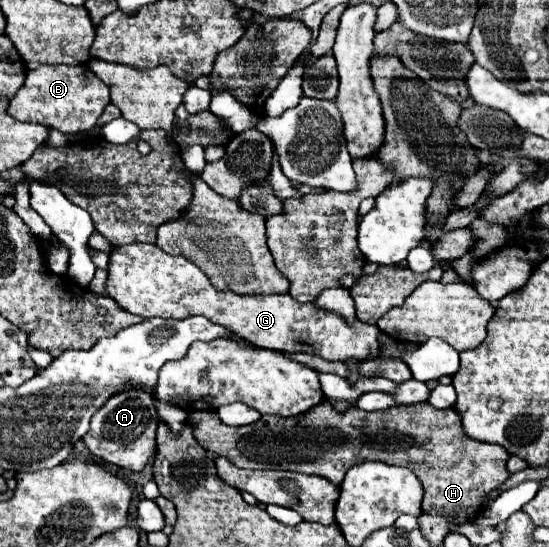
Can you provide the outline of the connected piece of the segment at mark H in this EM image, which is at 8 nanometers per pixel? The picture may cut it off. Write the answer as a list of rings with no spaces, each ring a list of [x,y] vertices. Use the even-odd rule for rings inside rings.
[[[330,403],[314,407],[318,413],[308,411],[308,425],[304,425],[300,417],[280,417],[276,429],[270,429],[266,417],[260,417],[252,425],[226,427],[216,417],[216,411],[192,411],[188,421],[194,427],[196,441],[208,453],[228,457],[240,469],[298,471],[320,475],[334,485],[340,485],[346,471],[364,461],[408,467],[422,481],[422,511],[428,515],[434,515],[436,509],[446,517],[474,519],[484,507],[484,497],[510,477],[506,471],[506,461],[510,457],[508,451],[498,445],[464,437],[464,429],[454,409],[436,409],[428,403],[416,403],[372,413],[356,407],[336,413],[328,409],[332,407]]]

